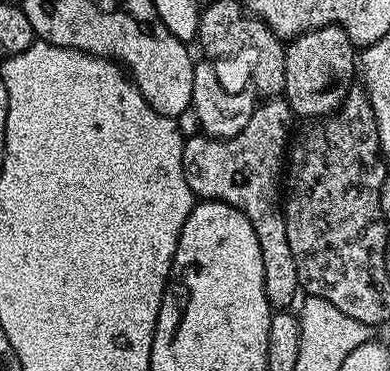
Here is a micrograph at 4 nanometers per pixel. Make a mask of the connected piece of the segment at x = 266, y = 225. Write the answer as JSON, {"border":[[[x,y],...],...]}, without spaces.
{"border":[[[267,99],[256,104],[249,123],[237,135],[225,138],[200,135],[186,138],[183,143],[185,183],[189,183],[196,198],[229,203],[253,223],[253,231],[257,231],[261,243],[265,295],[275,311],[294,306],[301,293],[281,200],[281,170],[289,153],[291,121],[293,114],[286,100]]]}

